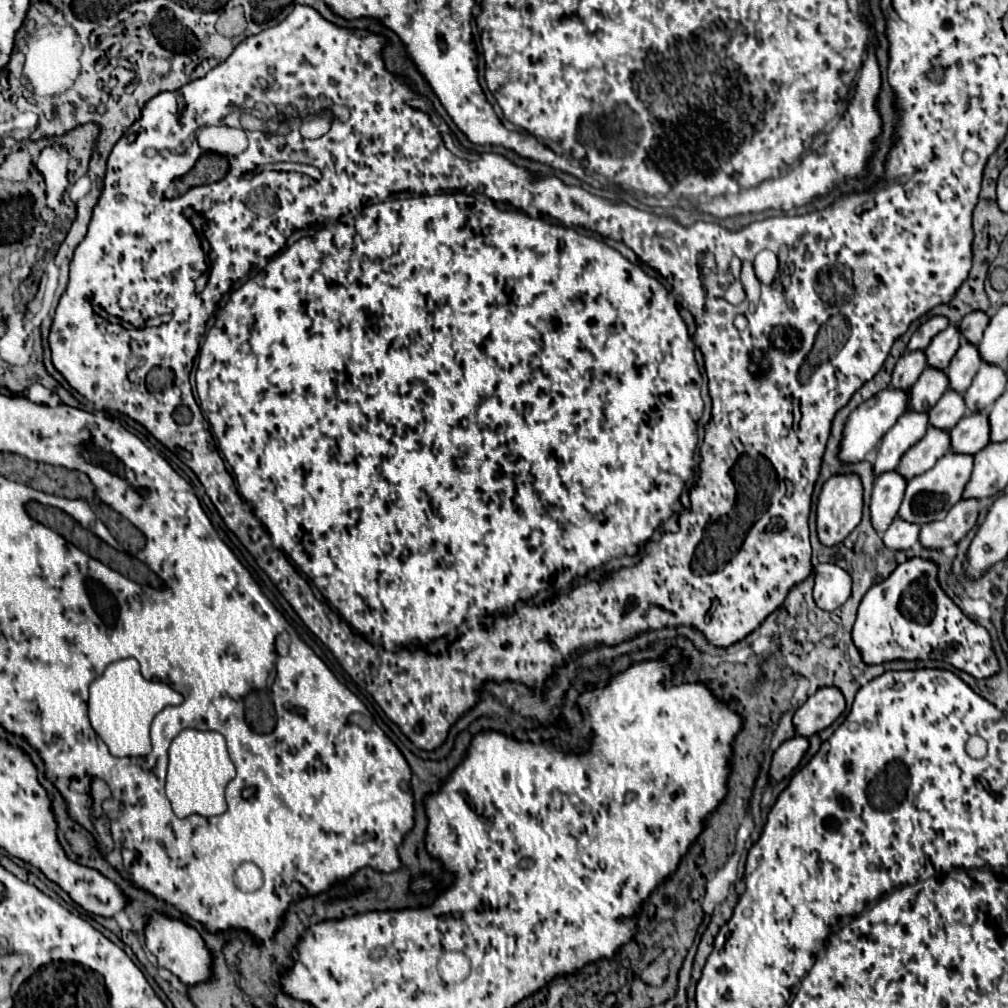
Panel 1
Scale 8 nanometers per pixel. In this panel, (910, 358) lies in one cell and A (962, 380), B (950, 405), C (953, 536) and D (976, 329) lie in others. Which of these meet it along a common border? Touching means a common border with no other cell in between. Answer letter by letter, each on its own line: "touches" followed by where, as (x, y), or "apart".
A: apart
B: apart
C: apart
D: apart

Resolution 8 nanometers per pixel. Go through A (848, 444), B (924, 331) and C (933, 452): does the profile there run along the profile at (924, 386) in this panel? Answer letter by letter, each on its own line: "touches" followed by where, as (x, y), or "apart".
A: touches (909, 400)
B: apart
C: apart

